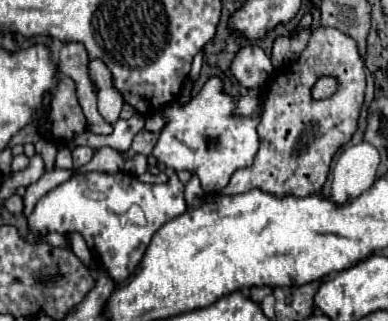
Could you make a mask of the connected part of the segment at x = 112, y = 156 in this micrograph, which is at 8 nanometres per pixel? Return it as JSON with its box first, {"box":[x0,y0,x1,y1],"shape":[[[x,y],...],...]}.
{"box":[74,148,124,174],"shape":[[[100,148],[94,152],[94,158],[86,164],[86,166],[80,166],[74,174],[84,174],[84,172],[92,172],[92,170],[102,170],[102,172],[108,172],[108,174],[116,174],[124,168],[124,158],[114,150],[114,148]]]}

